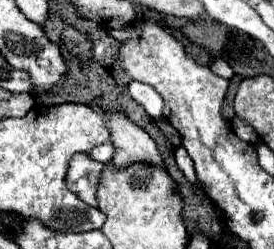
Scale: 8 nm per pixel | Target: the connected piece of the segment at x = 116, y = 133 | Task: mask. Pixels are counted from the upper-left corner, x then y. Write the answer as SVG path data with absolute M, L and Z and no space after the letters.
M123 113L109 115L107 127L111 131L111 143L117 149L111 161L115 169L129 167L133 163L145 163L145 165L165 169L155 141L141 127L133 125Z

